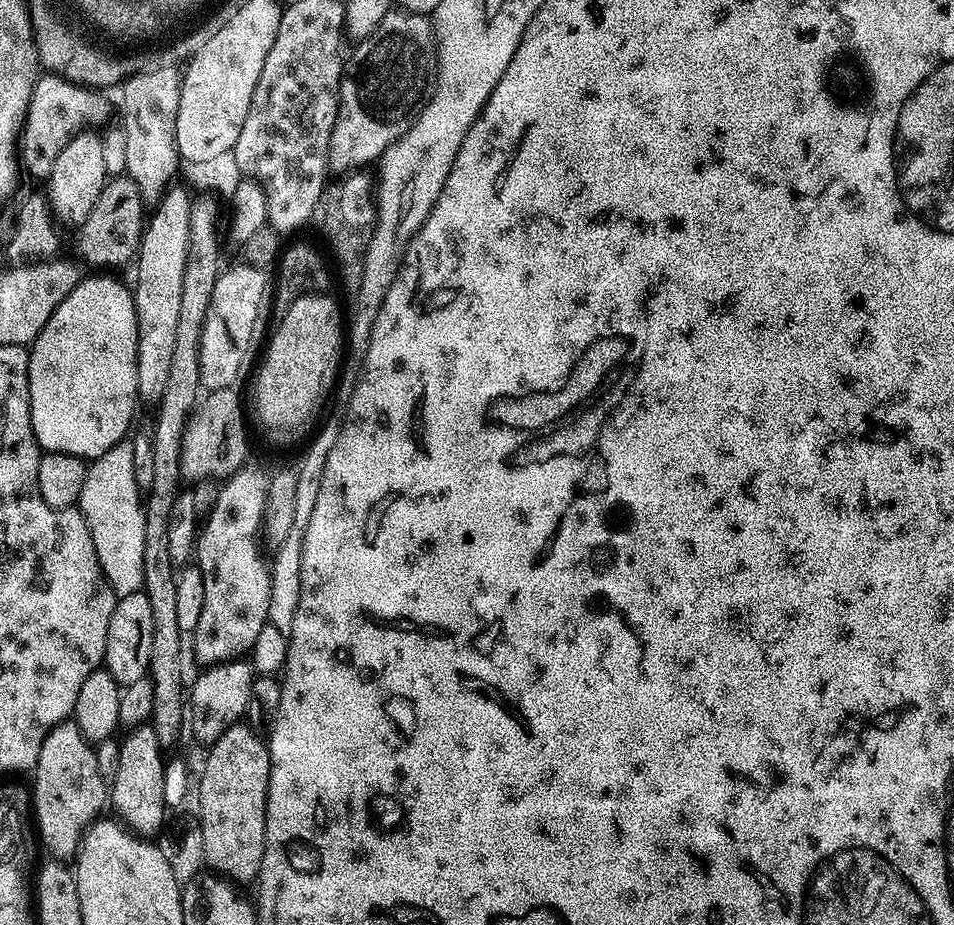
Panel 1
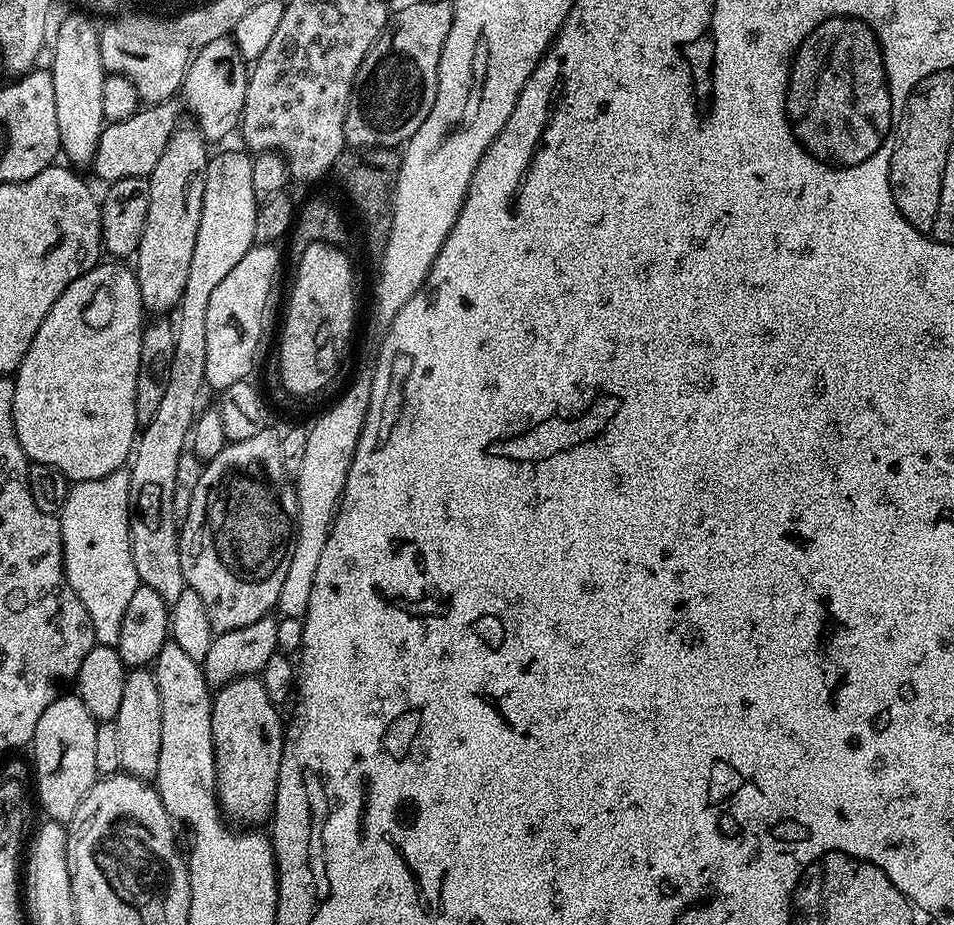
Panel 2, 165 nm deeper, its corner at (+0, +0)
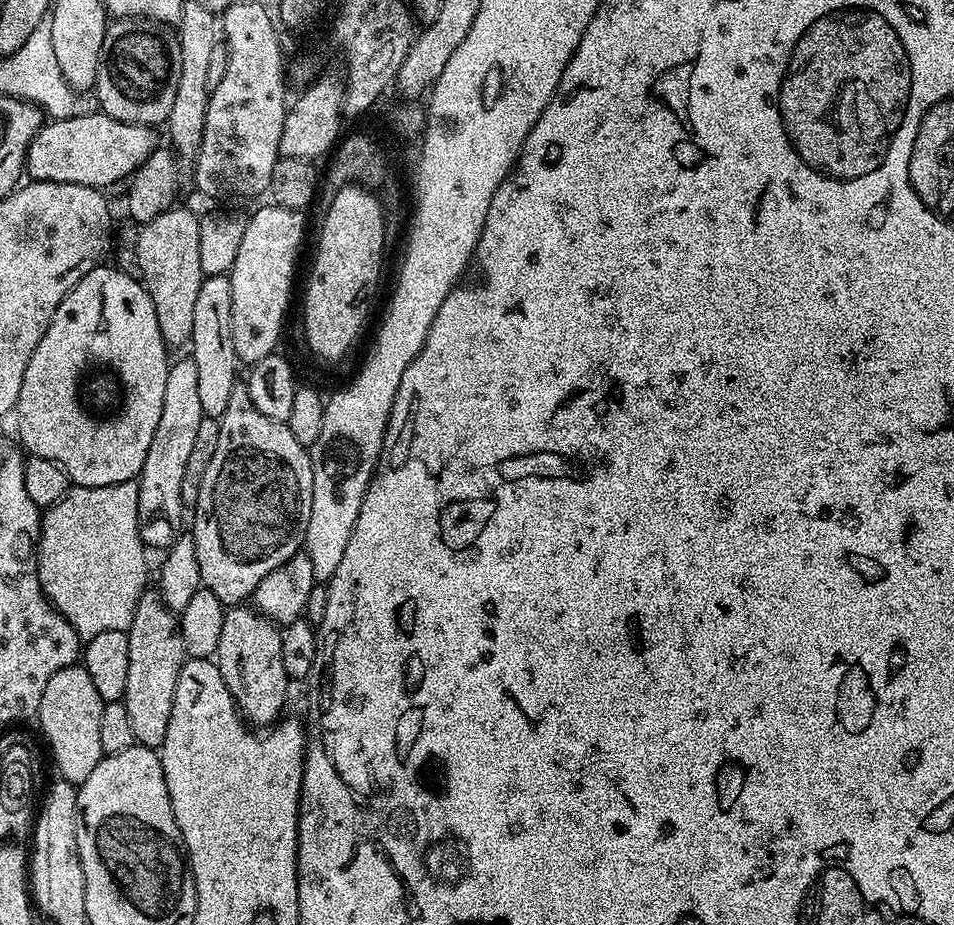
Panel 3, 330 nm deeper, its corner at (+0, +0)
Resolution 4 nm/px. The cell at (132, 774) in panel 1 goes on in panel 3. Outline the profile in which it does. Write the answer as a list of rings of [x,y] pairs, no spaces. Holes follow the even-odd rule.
[[[145,590],[140,595],[127,633],[130,642],[130,671],[126,677],[122,702],[126,706],[126,714],[130,714],[130,726],[134,729],[136,743],[159,750],[166,738],[166,726],[170,726],[174,690],[178,686],[178,674],[186,659],[180,617],[164,605],[159,591]]]

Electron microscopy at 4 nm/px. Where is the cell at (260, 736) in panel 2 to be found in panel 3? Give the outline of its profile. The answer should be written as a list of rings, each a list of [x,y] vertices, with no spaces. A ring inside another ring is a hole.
[[[232,606],[225,611],[222,635],[218,637],[214,662],[220,667],[222,678],[226,678],[226,686],[236,700],[241,717],[257,729],[275,725],[288,700],[290,681],[286,666],[282,666],[280,633],[281,629],[260,615],[255,607]]]

